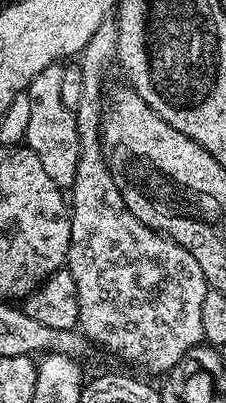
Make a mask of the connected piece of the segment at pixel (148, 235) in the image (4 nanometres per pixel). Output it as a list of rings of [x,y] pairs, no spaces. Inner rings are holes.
[[[108,19],[104,23],[100,23],[100,27],[96,27],[96,35],[92,35],[92,39],[88,39],[86,48],[80,54],[80,64],[83,71],[83,98],[76,110],[76,127],[80,135],[80,163],[76,171],[76,179],[72,186],[72,194],[74,193],[74,201],[72,197],[72,212],[70,213],[70,247],[71,250],[83,249],[86,257],[90,260],[91,273],[87,275],[82,270],[82,265],[78,261],[71,260],[68,268],[72,279],[76,279],[76,283],[80,286],[78,291],[78,323],[77,328],[87,338],[90,343],[99,345],[102,349],[107,349],[110,353],[115,353],[118,357],[123,357],[126,361],[131,361],[134,365],[143,365],[146,369],[151,369],[154,373],[169,374],[171,367],[176,363],[180,363],[180,359],[184,359],[184,355],[192,347],[203,344],[204,341],[204,315],[200,310],[204,308],[204,295],[208,292],[208,286],[203,271],[200,269],[200,263],[191,255],[189,249],[182,244],[181,241],[175,241],[173,236],[165,233],[159,233],[156,229],[149,229],[144,223],[140,223],[140,219],[136,219],[136,215],[132,215],[132,211],[128,211],[128,207],[122,198],[122,191],[116,187],[116,183],[112,179],[112,175],[106,166],[106,160],[102,154],[102,114],[104,105],[98,102],[98,96],[101,95],[102,89],[98,84],[102,81],[102,72],[109,65],[112,65],[112,59],[117,58],[116,43],[118,42],[118,26],[113,20]]]

